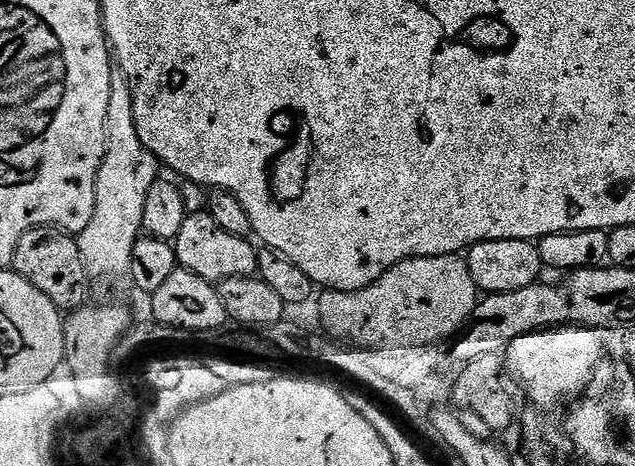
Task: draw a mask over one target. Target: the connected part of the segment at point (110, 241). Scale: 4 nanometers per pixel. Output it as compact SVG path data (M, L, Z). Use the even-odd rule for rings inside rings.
M121 74L113 78L111 100L107 102L105 134L105 154L95 182L95 213L91 214L91 222L87 222L87 230L76 237L85 271L97 280L104 276L117 276L120 272L128 273L133 262L133 247L143 232L143 202L147 190L159 176L157 158L139 138L131 90Z

